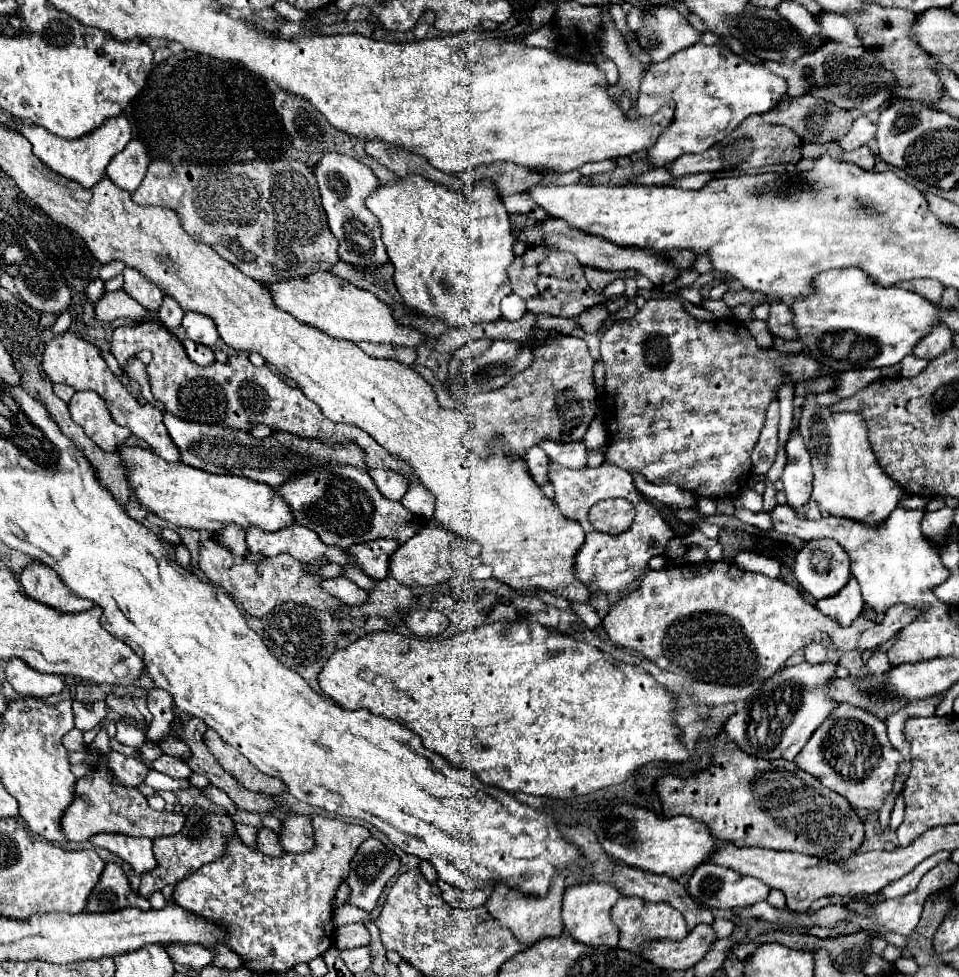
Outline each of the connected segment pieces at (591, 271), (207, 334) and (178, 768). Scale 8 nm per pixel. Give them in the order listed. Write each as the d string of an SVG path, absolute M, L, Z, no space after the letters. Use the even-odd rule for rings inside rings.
M585 268L585 278L587 278L589 286L595 292L601 292L615 278L633 278L633 276L637 276L635 270L627 270L627 272L605 272L605 270L597 270L597 268Z
M185 312L181 326L185 328L187 338L197 342L197 344L203 344L203 346L211 348L219 340L217 328L213 326L213 322L209 322L209 318L205 318L205 314L189 314L189 312Z
M163 754L161 758L157 758L151 764L151 768L157 770L157 772L161 772L161 774L167 774L171 778L189 778L193 774L193 770L183 760L175 760L173 756L167 756L167 754Z

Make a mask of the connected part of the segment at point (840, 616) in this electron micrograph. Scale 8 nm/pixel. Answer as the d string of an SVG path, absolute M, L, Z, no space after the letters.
M849 578L841 594L833 594L833 598L823 598L821 602L817 602L817 608L825 616L839 622L841 626L849 626L861 614L861 608L863 608L857 580Z

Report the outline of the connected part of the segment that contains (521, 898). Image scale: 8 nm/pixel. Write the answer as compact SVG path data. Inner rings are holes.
M557 870L557 874L553 876L553 882L549 886L547 898L529 898L527 894L517 894L517 890L509 890L509 886L495 886L493 894L489 896L489 900L485 904L485 908L503 926L507 926L515 934L515 938L519 942L531 946L541 938L559 936L561 934L561 930L563 930L563 920L561 920L563 892L565 892L565 874Z

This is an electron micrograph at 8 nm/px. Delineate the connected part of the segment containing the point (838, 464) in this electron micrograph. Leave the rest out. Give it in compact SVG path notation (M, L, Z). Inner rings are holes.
M805 394L799 432L807 444L813 464L813 500L831 516L843 516L867 524L883 522L901 498L902 488L877 464L867 440L867 424L857 412L831 412L817 404L817 394Z

